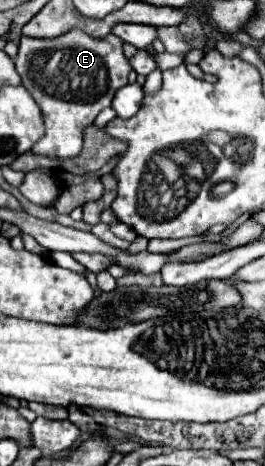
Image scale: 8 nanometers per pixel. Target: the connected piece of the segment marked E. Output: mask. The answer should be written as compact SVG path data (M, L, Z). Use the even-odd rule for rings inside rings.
M70 30L68 34L50 40L20 38L16 70L22 78L22 86L40 106L46 124L44 138L32 146L34 154L66 160L76 158L82 152L84 130L94 122L100 110L112 104L116 90L128 84L132 66L124 56L122 46L124 42L114 34L98 40L82 30Z

